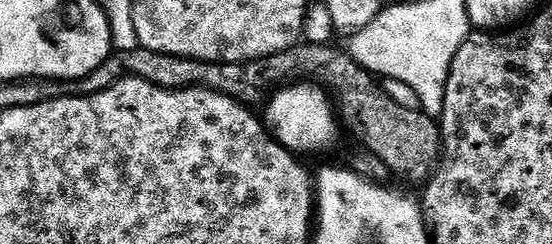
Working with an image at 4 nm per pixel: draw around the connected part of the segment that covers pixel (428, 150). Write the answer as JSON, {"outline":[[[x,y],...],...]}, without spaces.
{"outline":[[[299,44],[273,54],[270,58],[260,58],[253,62],[201,62],[195,58],[181,58],[175,54],[137,48],[111,53],[104,64],[100,64],[100,68],[69,83],[68,90],[74,96],[95,94],[108,89],[121,78],[139,78],[163,86],[165,90],[215,90],[236,99],[243,106],[254,108],[258,101],[261,103],[275,88],[304,77],[316,79],[333,95],[340,107],[341,117],[345,121],[347,118],[360,133],[366,134],[365,149],[374,153],[377,161],[381,164],[383,162],[392,173],[419,184],[425,183],[434,173],[442,156],[442,131],[439,123],[431,115],[423,114],[421,109],[413,111],[400,108],[385,93],[375,75],[359,66],[358,61],[351,58],[345,49],[333,50],[330,46]]]}

